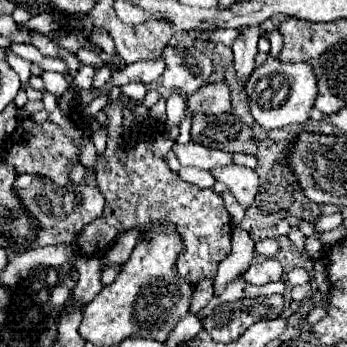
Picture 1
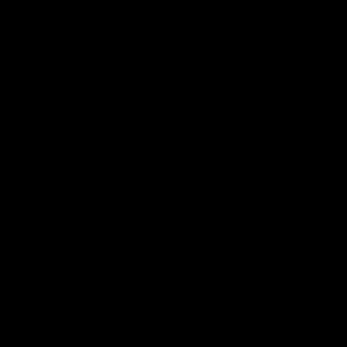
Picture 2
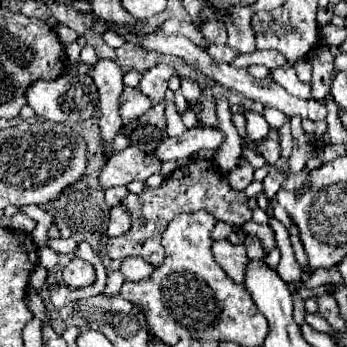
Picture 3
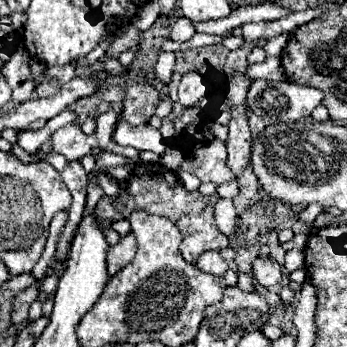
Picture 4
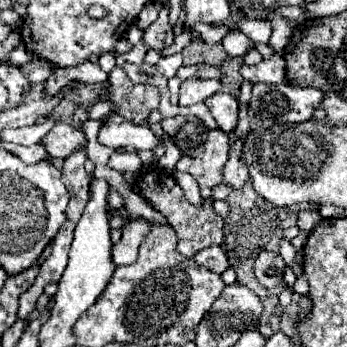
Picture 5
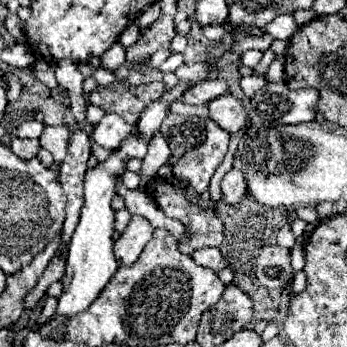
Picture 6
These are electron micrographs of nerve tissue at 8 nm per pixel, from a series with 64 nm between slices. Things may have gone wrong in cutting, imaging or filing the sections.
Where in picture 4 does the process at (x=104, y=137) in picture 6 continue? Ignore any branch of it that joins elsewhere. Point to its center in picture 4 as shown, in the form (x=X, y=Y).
(x=142, y=138)

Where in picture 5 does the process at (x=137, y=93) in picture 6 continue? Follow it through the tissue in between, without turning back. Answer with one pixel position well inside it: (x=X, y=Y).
(x=133, y=102)

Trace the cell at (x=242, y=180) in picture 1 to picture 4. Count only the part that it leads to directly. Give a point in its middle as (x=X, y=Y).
(x=209, y=164)

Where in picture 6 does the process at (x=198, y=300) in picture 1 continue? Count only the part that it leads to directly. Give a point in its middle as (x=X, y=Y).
(x=209, y=258)

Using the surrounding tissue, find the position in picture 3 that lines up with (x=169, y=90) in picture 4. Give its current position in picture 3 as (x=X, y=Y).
(x=177, y=90)

